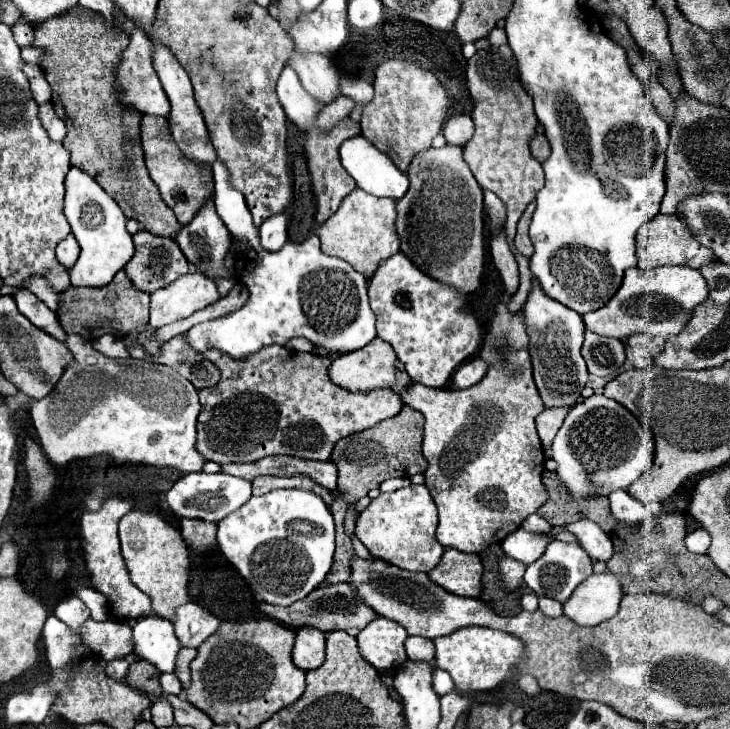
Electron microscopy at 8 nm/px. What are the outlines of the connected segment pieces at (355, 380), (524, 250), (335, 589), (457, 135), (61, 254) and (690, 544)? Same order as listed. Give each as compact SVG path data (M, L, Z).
M374 339L370 345L338 355L330 365L330 379L348 391L372 391L378 387L392 387L396 377L394 349Z
M530 203L520 221L518 221L518 233L516 233L516 239L514 239L514 245L516 249L522 253L522 255L532 255L534 253L534 247L532 247L532 241L530 241L530 235L528 235L528 227L530 227L530 219L532 219L532 213L536 209L536 203Z
M340 583L340 585L320 585L318 589L314 589L306 599L296 601L288 607L276 607L276 605L268 605L268 603L260 603L258 605L262 609L264 615L288 625L288 627L298 627L298 625L312 625L324 633L330 631L346 631L348 635L356 637L372 619L378 617L378 613L372 611L372 607L368 607L358 595L356 589L350 583Z
M466 113L452 115L452 117L444 123L442 131L444 131L446 141L448 141L450 145L460 145L460 147L464 147L464 145L470 141L472 133L474 133L472 117L466 115Z
M70 233L68 237L64 237L64 239L60 241L58 249L56 249L56 257L58 257L58 261L60 261L62 265L66 265L68 269L76 263L78 253L80 253L80 245L78 245L78 241L76 241L76 237L74 237L72 233Z
M696 529L686 535L686 547L690 553L706 553L710 547L710 535L706 529Z

